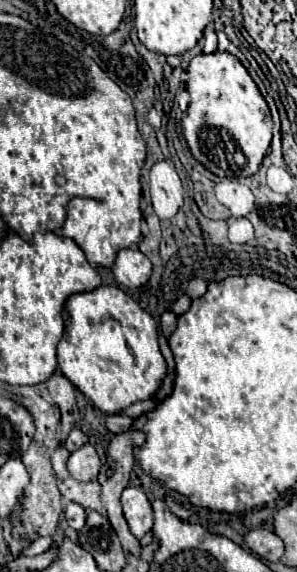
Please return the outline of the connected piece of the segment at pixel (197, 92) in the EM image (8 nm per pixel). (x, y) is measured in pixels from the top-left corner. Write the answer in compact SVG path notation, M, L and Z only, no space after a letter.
M213 52L195 56L187 76L185 88L191 102L181 128L193 158L217 176L253 176L271 144L273 125L269 106L247 68L233 54Z

